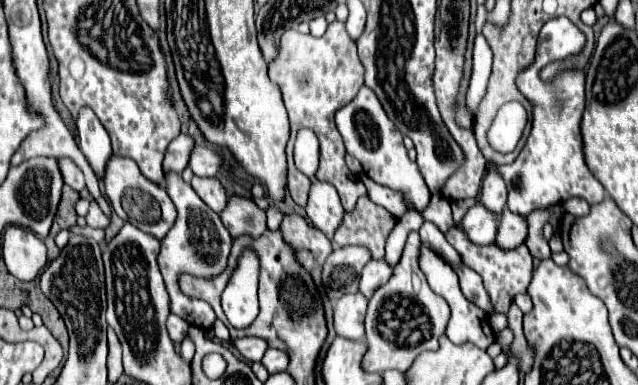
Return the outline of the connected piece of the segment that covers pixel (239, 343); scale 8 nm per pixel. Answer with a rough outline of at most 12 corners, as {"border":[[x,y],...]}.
{"border":[[259,337],[233,339],[233,345],[249,361],[261,361],[269,349]]}

